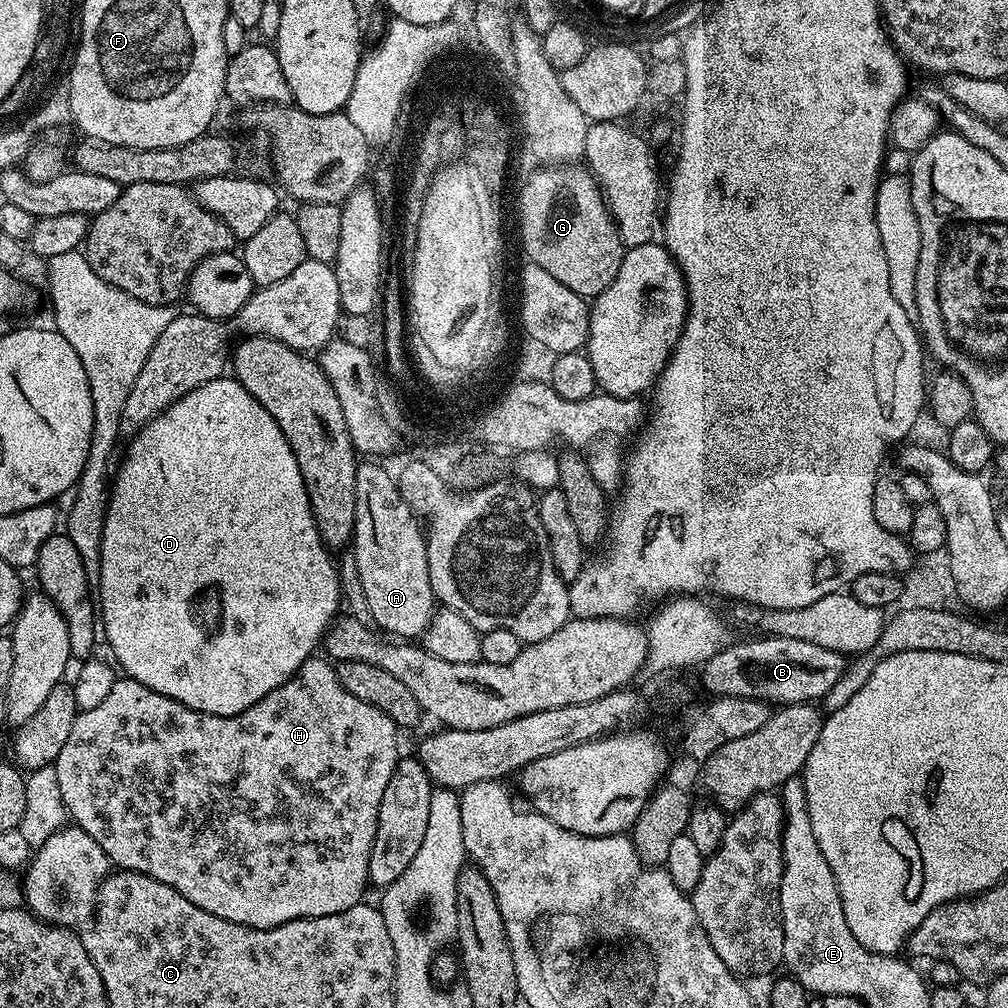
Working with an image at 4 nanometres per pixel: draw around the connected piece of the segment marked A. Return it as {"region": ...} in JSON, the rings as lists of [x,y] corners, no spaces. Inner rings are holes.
{"region":[[[368,458],[356,465],[356,521],[350,552],[356,558],[358,574],[362,578],[362,590],[366,594],[371,623],[377,629],[385,628],[380,629],[385,633],[393,632],[388,634],[396,638],[420,638],[438,610],[438,601],[430,586],[426,532],[416,513],[406,506],[396,485],[396,476],[388,473],[380,464],[383,463]]]}

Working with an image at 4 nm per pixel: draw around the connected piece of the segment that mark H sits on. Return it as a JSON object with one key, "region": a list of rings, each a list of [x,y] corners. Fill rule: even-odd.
{"region":[[[319,658],[308,660],[292,677],[286,682],[282,682],[282,686],[278,686],[278,690],[270,690],[270,694],[266,694],[266,698],[254,702],[254,706],[250,706],[250,710],[242,710],[242,714],[234,714],[233,716],[215,716],[198,710],[190,710],[186,706],[182,706],[182,702],[142,686],[142,682],[131,678],[116,679],[110,694],[106,694],[106,699],[100,705],[77,711],[76,721],[70,730],[68,741],[63,744],[62,754],[58,754],[56,759],[55,768],[58,774],[59,789],[62,790],[62,802],[65,803],[65,810],[70,817],[71,823],[86,834],[90,834],[90,838],[94,838],[94,842],[98,842],[98,846],[102,846],[102,850],[106,850],[108,859],[112,861],[117,869],[146,874],[150,878],[154,878],[158,882],[178,890],[178,894],[182,894],[182,898],[194,902],[194,906],[206,910],[218,918],[226,918],[226,922],[234,922],[247,928],[277,928],[278,925],[285,924],[291,920],[305,920],[315,916],[342,914],[342,910],[350,910],[356,904],[361,903],[365,899],[364,891],[370,888],[368,879],[370,850],[376,841],[378,810],[382,802],[382,794],[386,794],[386,785],[389,784],[390,778],[394,774],[396,762],[401,759],[402,751],[400,752],[400,740],[396,737],[398,729],[395,722],[382,710],[370,706],[370,702],[362,702],[362,698],[354,698],[354,694],[350,694],[338,682],[335,667],[327,659],[324,660],[319,660]]]}

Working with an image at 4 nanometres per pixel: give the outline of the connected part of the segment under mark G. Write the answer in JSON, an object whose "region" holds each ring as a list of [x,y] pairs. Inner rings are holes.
{"region":[[[580,163],[577,169],[553,169],[552,171],[543,172],[532,180],[528,188],[525,188],[523,199],[524,240],[527,240],[528,252],[532,253],[532,256],[540,261],[542,270],[546,270],[546,274],[551,274],[553,278],[558,278],[558,282],[562,282],[562,286],[570,286],[570,290],[574,290],[574,294],[585,298],[595,298],[598,294],[602,294],[602,290],[606,290],[606,286],[610,286],[614,282],[614,274],[618,274],[618,266],[622,266],[622,258],[626,249],[622,238],[618,234],[616,224],[612,220],[612,211],[608,208],[607,200],[604,199],[600,182],[593,174],[592,169]]]}

